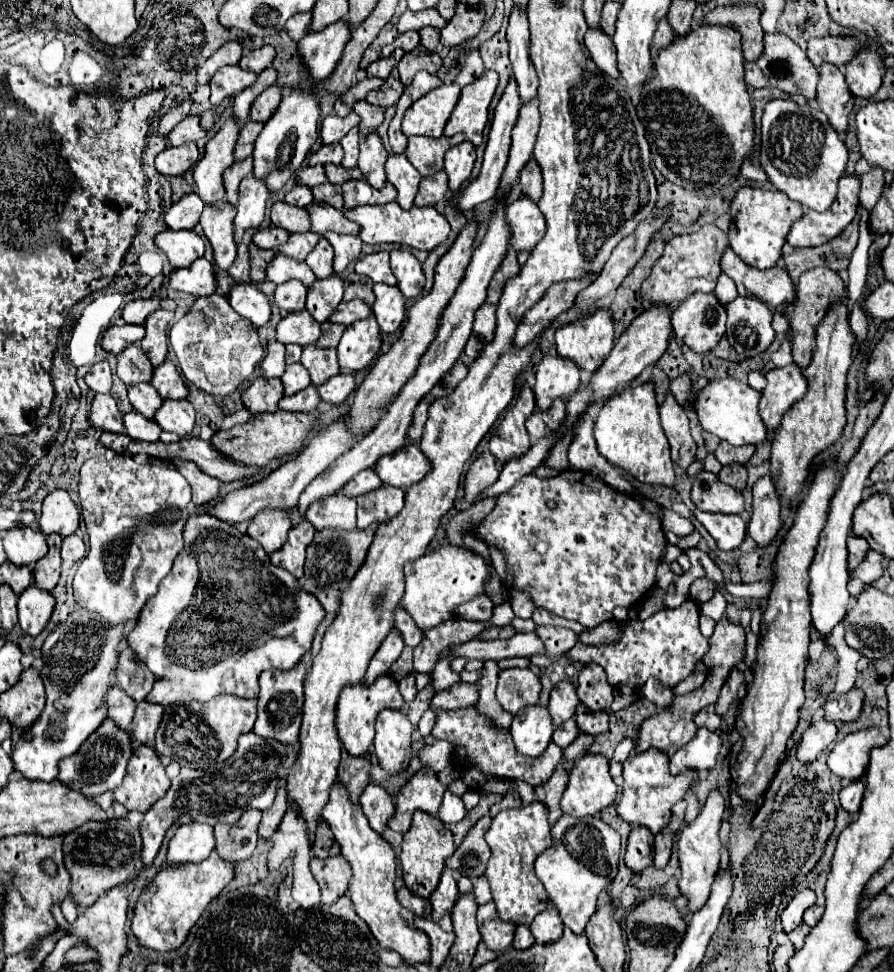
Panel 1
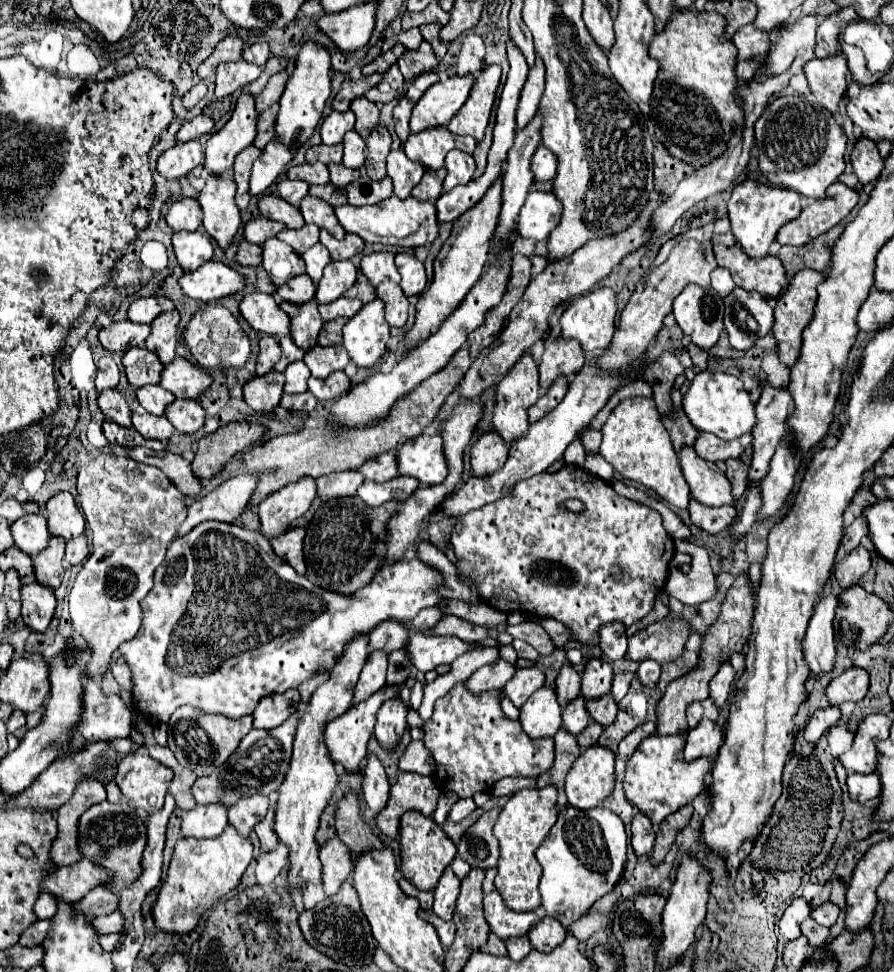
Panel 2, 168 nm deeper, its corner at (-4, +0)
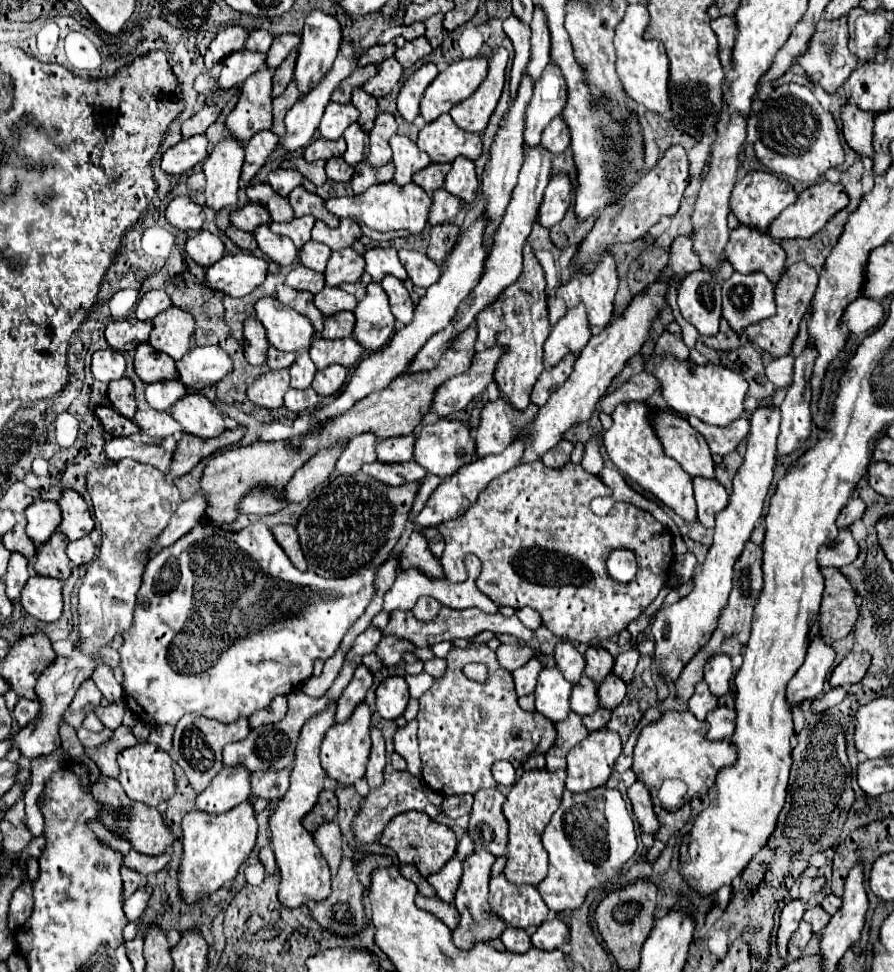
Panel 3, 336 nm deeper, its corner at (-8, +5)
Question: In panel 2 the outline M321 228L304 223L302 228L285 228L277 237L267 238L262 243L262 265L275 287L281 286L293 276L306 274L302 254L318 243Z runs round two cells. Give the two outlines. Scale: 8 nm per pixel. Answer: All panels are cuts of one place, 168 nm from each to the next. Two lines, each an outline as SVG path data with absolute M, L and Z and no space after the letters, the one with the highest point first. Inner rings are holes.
M304 223L299 229L284 227L284 230L281 230L277 237L285 244L292 246L297 254L302 255L318 243L320 230L321 228L316 227L316 224Z
M278 237L267 238L261 245L262 265L275 287L281 286L293 276L306 274L304 259L292 246L285 244Z

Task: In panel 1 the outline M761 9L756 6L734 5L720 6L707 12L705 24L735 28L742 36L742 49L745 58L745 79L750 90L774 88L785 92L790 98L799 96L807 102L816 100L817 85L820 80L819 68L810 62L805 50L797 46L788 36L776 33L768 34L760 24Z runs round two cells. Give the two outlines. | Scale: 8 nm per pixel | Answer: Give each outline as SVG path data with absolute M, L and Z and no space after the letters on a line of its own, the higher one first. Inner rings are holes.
M720 6L707 12L705 24L735 28L742 36L745 61L755 61L764 53L764 35L760 24L761 9L756 6Z
M776 33L764 35L764 53L758 60L744 61L746 84L750 90L774 88L785 92L790 98L799 96L807 102L816 100L817 85L820 80L819 68L810 62L805 50L797 46L788 36Z

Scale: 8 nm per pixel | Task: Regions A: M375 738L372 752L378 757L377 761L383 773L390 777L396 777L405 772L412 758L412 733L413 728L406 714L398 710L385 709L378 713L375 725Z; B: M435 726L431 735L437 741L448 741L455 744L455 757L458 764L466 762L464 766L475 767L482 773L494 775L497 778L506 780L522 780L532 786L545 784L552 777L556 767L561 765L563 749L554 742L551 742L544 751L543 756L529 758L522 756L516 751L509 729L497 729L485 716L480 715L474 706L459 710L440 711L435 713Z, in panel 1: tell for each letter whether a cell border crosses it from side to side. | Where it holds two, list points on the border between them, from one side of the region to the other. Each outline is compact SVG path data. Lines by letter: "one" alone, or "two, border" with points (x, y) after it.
A: one
B: one

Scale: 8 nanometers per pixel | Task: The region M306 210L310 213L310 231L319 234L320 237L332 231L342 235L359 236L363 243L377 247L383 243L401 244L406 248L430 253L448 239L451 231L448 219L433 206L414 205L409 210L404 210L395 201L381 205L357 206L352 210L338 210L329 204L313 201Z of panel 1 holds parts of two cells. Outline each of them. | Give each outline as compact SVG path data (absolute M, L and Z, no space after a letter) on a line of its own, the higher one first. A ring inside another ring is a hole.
M316 201L308 205L306 210L310 213L310 231L319 234L320 237L323 237L329 231L342 235L359 236L360 226L349 220L345 216L344 210L338 210L338 208L329 206L329 204Z
M395 201L381 205L357 206L352 210L344 210L344 214L360 226L359 237L362 242L377 247L383 243L401 244L406 248L411 247L430 253L448 239L451 231L448 219L433 206L414 205L409 210L404 210Z

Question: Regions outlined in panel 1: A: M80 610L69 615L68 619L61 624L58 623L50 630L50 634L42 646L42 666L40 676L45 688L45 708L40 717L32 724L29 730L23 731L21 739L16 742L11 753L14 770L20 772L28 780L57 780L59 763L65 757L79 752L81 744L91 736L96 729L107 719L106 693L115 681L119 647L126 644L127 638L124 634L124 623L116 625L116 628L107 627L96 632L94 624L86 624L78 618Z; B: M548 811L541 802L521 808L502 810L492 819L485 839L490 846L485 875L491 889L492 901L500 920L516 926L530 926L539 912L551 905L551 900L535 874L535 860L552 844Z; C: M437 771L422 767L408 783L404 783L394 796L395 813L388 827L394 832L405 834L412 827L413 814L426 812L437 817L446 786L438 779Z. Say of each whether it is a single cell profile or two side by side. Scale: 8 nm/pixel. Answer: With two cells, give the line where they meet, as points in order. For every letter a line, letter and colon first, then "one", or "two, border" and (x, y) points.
A: one
B: one
C: one

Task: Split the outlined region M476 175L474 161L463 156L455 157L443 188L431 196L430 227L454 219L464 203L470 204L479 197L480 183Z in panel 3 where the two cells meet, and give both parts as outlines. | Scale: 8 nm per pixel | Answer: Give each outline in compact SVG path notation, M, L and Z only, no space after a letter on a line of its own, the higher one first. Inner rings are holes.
M463 156L455 157L443 188L459 197L463 203L470 204L480 195L480 183L476 175L474 161Z
M440 188L434 192L432 207L429 214L429 226L441 225L450 219L454 219L459 211L463 209L463 201L452 195L445 188Z

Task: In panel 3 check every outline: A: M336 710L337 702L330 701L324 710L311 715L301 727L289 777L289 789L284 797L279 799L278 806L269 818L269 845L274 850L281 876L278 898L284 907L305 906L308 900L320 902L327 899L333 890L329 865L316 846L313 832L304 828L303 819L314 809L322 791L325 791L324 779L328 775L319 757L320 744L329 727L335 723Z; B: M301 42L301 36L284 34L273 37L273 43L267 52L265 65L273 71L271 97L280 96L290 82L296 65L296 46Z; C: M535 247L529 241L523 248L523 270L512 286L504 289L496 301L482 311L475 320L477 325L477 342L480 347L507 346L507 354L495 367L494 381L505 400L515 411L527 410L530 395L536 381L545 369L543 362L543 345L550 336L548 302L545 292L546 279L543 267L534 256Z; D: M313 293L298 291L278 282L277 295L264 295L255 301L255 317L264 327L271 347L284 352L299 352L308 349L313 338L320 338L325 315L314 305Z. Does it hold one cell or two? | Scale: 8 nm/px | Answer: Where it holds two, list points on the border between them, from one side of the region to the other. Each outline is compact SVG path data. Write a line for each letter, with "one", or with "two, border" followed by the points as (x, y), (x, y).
A: one
B: two, border (294, 50), (283, 59), (273, 72)
C: one
D: two, border (276, 295), (281, 302), (291, 306), (309, 320), (314, 337)

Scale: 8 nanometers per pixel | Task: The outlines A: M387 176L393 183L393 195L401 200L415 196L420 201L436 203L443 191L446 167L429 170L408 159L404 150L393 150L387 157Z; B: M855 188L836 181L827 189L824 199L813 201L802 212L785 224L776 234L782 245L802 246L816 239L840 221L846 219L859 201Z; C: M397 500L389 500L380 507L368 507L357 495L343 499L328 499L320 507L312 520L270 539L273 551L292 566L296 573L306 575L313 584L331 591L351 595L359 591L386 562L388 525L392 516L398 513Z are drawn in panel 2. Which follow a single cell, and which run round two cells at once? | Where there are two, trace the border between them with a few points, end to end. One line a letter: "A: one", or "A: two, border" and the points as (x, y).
A: two, border (426, 169), (423, 176), (410, 190), (411, 194)
B: one
C: two, border (304, 525), (305, 533), (302, 552), (306, 568), (305, 574)

